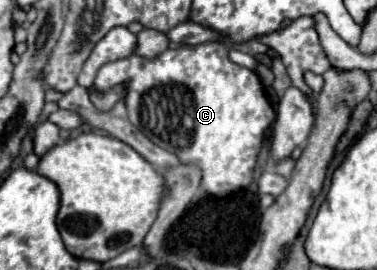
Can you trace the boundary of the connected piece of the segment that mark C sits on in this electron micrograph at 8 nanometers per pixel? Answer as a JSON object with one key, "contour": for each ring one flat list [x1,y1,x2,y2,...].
{"contour":[[202,43,194,47,166,49,156,61,148,61,138,55,130,55,112,63,106,63,96,77,118,77,118,83,130,81,126,95,126,107,130,123,136,125,152,143,174,153,182,163,196,165,202,171,200,189,214,197,224,197,238,189,246,189,252,183,252,171,264,139,264,131,274,121,274,109,270,107,262,83,252,69,240,67,228,59,228,47,224,43]]}

